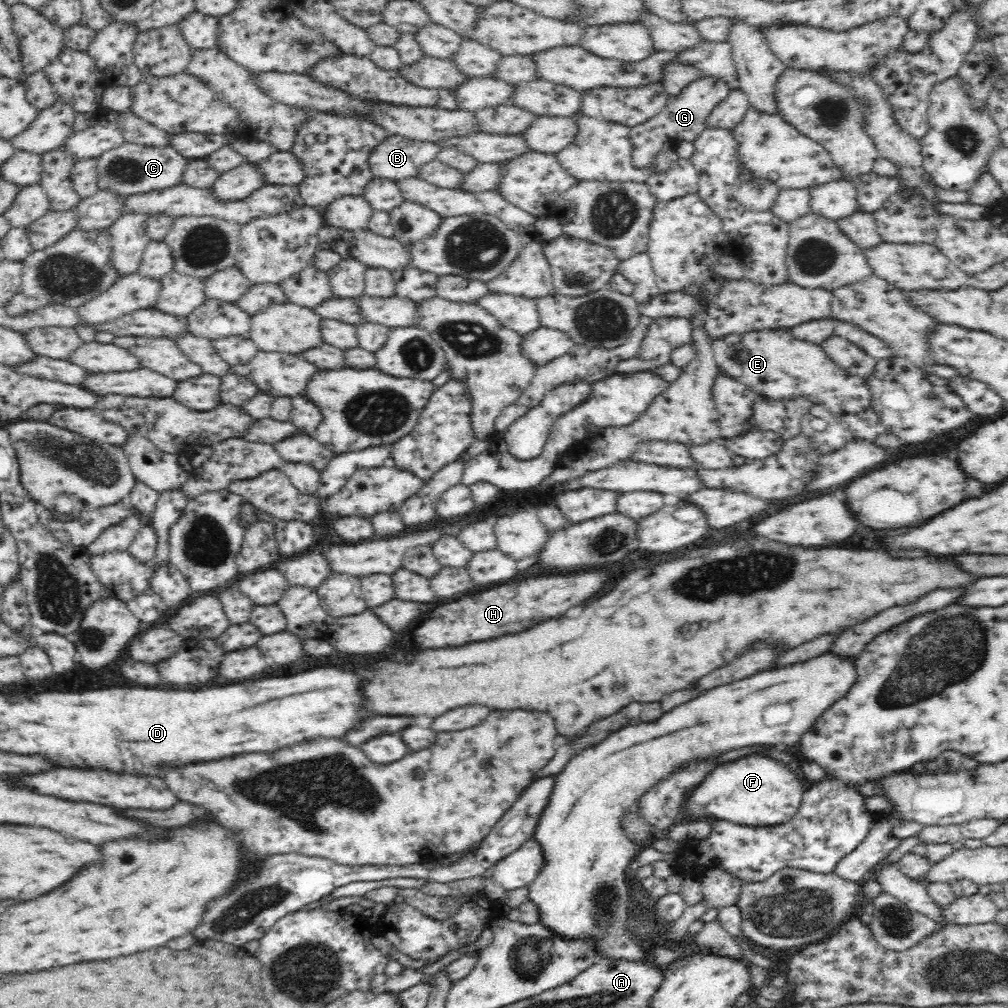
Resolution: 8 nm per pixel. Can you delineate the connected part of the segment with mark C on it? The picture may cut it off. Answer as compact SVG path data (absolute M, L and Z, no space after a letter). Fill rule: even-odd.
M129 141L122 142L116 148L106 150L95 158L98 189L124 197L181 184L186 165L189 164L189 160L170 145L148 147Z

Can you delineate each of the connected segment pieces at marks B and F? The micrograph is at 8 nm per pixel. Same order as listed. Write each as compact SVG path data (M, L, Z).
M390 135L368 158L373 177L402 181L416 178L422 165L434 161L440 150L436 143Z
M746 756L736 762L717 766L685 800L686 814L690 820L723 820L742 826L774 826L790 820L804 794L804 782L784 762L768 756Z

